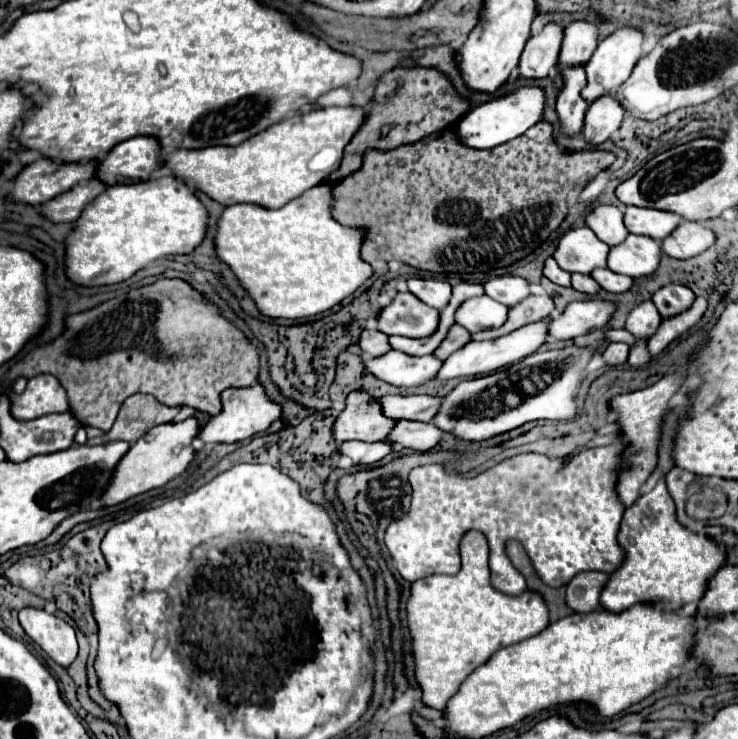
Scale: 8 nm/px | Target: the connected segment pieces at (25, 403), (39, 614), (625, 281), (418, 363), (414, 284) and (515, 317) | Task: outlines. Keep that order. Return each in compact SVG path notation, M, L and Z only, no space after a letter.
M40 374L30 378L22 394L10 392L8 396L12 402L10 412L16 420L34 420L52 412L68 410L66 390L50 374Z
M22 608L20 626L24 632L62 668L68 668L78 654L74 628L54 614L38 608Z
M596 268L590 276L600 284L602 290L606 290L610 294L622 294L622 292L626 292L632 286L632 278L630 276L614 274L608 268Z
M390 350L378 358L364 356L362 362L364 362L364 368L376 378L392 386L404 386L404 388L418 386L432 380L442 366L442 362L434 354L414 358L398 350Z
M410 278L408 280L408 292L418 296L418 300L422 300L424 304L428 304L436 310L442 310L446 306L446 302L450 300L452 288L448 282L440 282L440 280Z
M546 294L528 296L520 304L510 308L508 318L506 318L506 322L500 328L476 332L476 334L472 334L472 340L494 340L494 338L500 338L504 334L510 334L510 332L518 330L520 326L526 326L526 324L540 322L540 320L548 318L552 310L554 310L554 302L552 302L550 296L546 296Z

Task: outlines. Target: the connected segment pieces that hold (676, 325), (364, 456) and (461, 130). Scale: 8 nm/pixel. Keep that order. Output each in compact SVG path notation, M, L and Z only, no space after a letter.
M696 298L694 306L686 310L686 314L678 314L678 318L664 318L658 332L648 340L648 350L652 356L658 356L672 340L682 336L692 324L696 324L706 312L706 298Z
M342 442L338 444L338 450L342 456L348 456L354 464L374 464L382 460L386 454L392 452L392 446L388 442Z
M526 86L516 90L510 96L496 98L478 108L472 108L466 116L462 116L456 122L454 132L458 134L458 142L462 142L464 146L470 146L476 150L494 148L498 144L504 144L508 140L522 136L528 128L532 128L536 122L542 120L542 112L544 112L544 92L540 88Z

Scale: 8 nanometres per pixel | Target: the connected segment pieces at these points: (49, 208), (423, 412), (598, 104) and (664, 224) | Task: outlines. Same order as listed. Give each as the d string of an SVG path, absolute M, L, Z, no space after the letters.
M92 178L88 182L76 184L72 190L42 204L38 208L38 212L42 218L46 218L48 222L54 222L54 224L74 222L80 216L80 212L84 210L84 206L90 204L104 190L106 190L106 186L102 182L98 182L96 178Z
M382 396L378 398L382 414L390 420L422 420L430 422L440 408L440 398L434 396Z
M612 94L598 98L586 110L584 128L582 128L584 140L594 146L606 142L612 136L612 132L620 128L622 118L624 118L624 108L616 102Z
M628 206L624 212L624 224L630 234L642 234L650 236L654 240L666 238L678 224L680 216L672 212L662 212L654 208L634 208Z

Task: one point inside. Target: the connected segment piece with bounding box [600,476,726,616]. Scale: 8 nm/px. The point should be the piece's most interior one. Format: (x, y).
(666, 565)

